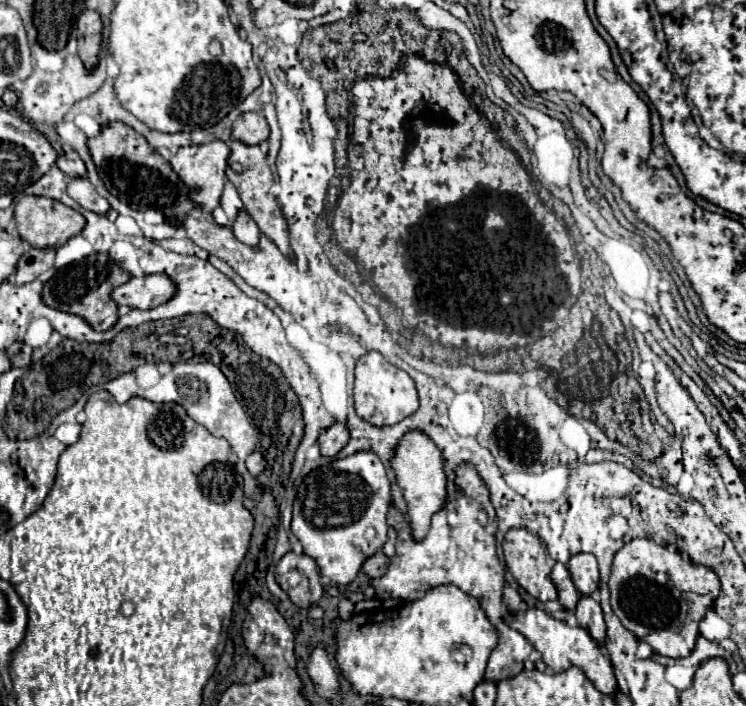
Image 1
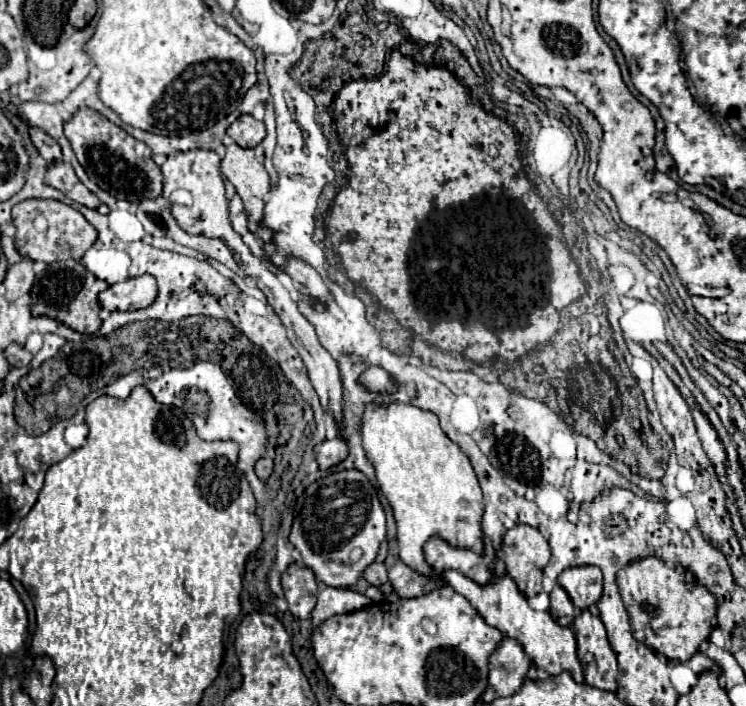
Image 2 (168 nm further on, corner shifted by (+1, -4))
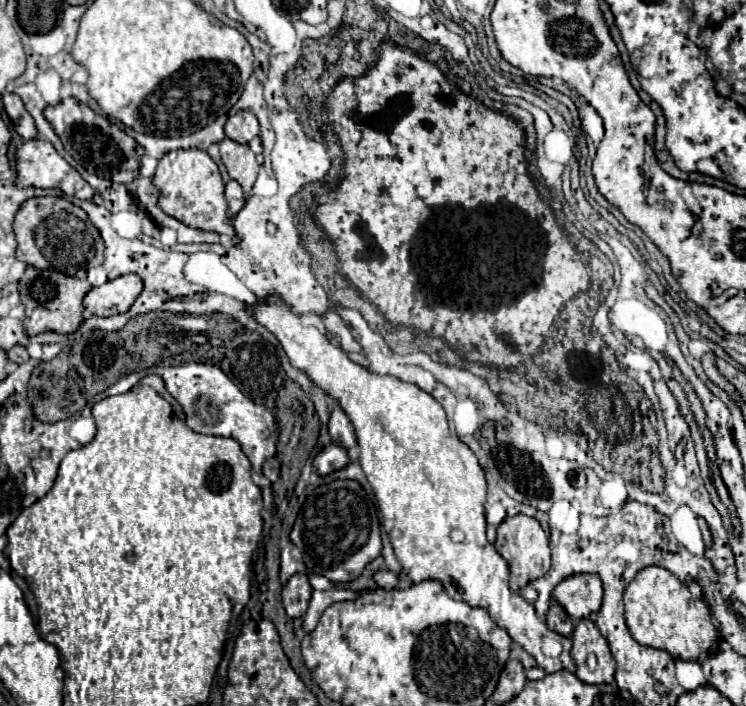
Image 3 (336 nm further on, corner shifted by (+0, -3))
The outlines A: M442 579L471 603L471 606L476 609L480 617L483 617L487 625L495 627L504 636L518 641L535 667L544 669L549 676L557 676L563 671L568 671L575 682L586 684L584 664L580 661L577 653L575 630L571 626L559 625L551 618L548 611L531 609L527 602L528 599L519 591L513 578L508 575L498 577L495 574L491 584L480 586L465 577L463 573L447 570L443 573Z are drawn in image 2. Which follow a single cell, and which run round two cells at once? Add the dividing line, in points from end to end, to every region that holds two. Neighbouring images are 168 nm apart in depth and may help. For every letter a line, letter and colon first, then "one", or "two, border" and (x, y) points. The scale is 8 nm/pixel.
A: one

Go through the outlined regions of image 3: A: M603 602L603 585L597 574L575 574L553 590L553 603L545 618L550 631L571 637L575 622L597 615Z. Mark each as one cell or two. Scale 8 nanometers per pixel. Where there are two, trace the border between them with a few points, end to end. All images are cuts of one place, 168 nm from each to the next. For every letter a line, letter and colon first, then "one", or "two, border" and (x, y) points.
A: two, border (553, 603), (557, 603), (574, 622)

